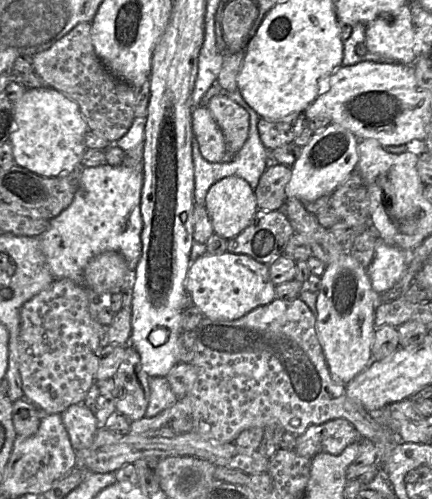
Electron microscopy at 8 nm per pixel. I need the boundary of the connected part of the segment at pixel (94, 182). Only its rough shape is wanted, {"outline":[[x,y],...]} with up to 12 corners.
{"outline":[[146,120],[122,165],[80,168],[72,203],[37,236],[55,279],[85,286],[107,251],[142,255]]}

